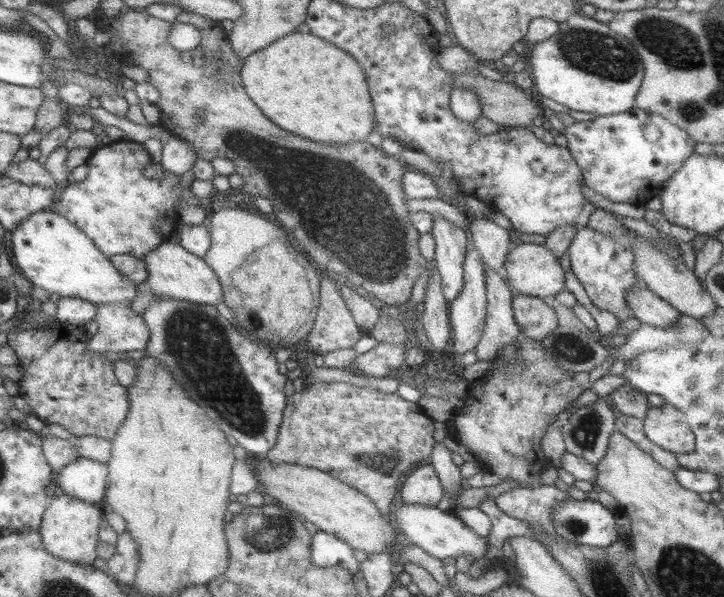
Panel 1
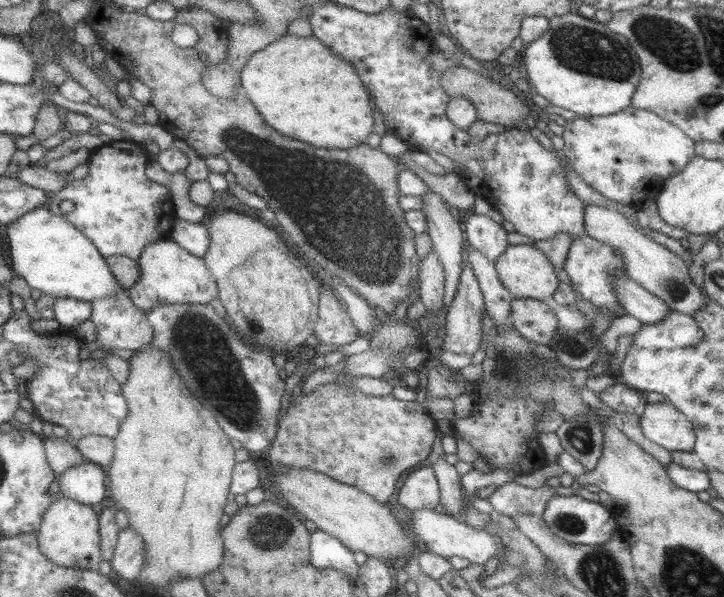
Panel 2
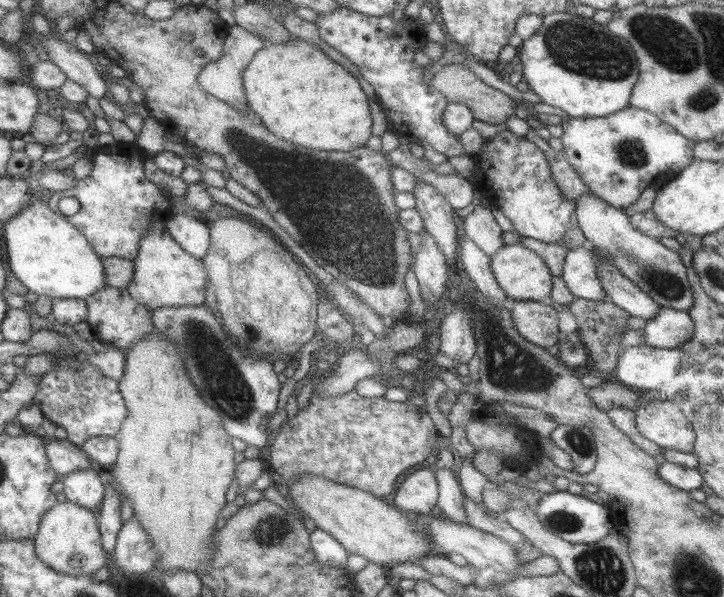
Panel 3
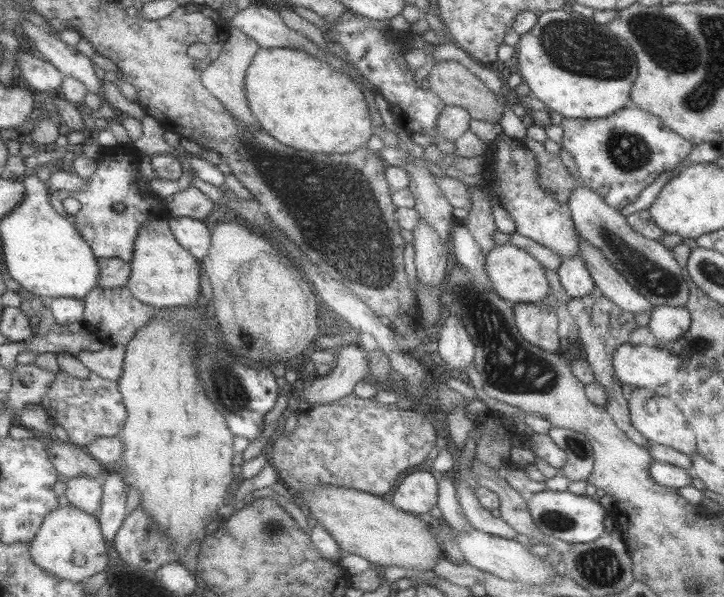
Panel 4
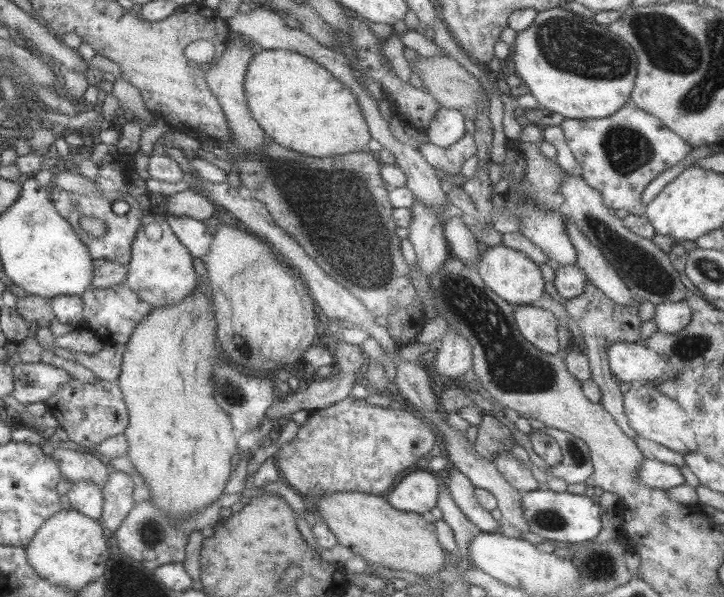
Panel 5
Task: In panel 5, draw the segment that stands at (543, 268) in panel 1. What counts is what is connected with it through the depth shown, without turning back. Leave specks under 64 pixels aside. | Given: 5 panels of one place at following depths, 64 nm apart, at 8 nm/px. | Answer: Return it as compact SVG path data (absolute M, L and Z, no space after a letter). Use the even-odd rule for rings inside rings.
M504 245L484 247L477 267L486 286L515 306L531 305L532 302L540 299L544 291L551 290L542 276L540 265L534 262L525 251L514 250L513 247Z

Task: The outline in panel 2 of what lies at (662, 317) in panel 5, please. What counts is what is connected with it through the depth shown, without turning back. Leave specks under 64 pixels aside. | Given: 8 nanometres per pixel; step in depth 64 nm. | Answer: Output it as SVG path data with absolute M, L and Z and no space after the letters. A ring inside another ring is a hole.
M670 309L660 322L642 324L634 334L632 349L664 349L696 346L703 340L702 329L689 314Z

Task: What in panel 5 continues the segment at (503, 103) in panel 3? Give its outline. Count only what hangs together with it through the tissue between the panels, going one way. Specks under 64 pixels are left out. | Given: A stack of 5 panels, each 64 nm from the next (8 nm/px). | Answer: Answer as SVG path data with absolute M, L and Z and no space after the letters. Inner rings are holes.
M421 56L416 61L411 62L413 69L423 79L424 86L442 103L443 108L461 110L468 119L475 119L484 113L489 114L490 94L482 88L482 83L478 78L466 70L458 60L450 56L436 56L436 58L426 58Z

